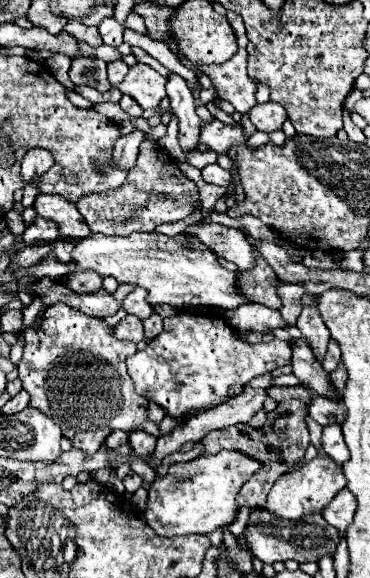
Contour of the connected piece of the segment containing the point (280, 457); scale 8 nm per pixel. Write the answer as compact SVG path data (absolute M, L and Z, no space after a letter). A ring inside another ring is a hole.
M288 399L288 401L280 403L276 407L276 411L268 413L268 419L266 419L264 427L260 427L260 429L252 429L246 423L238 423L232 427L216 429L202 439L202 445L204 445L202 453L216 453L220 449L236 449L236 451L244 451L246 455L252 455L254 459L260 459L264 463L264 467L260 471L256 471L256 475L252 475L252 479L248 479L248 483L244 483L244 487L240 491L240 499L238 499L240 507L244 507L244 505L254 507L254 509L262 507L274 481L282 473L286 473L286 469L290 465L294 465L300 457L304 457L304 453L310 445L306 417L308 417L308 405L298 399ZM280 431L284 431L286 437L280 437Z

